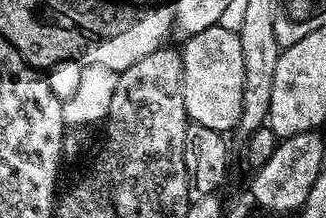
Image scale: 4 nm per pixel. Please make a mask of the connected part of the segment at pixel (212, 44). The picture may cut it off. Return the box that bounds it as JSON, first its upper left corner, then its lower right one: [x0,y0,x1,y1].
[181,23,244,134]

